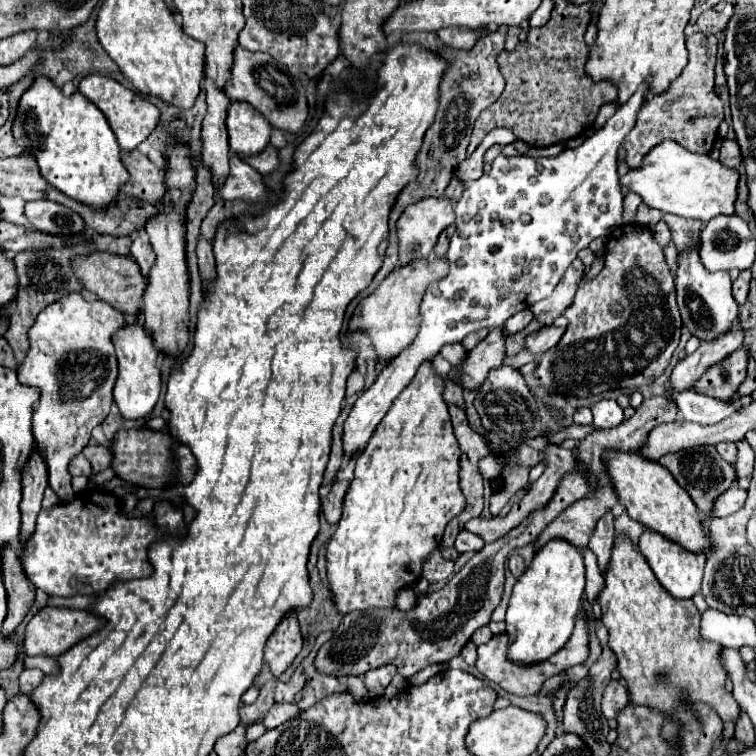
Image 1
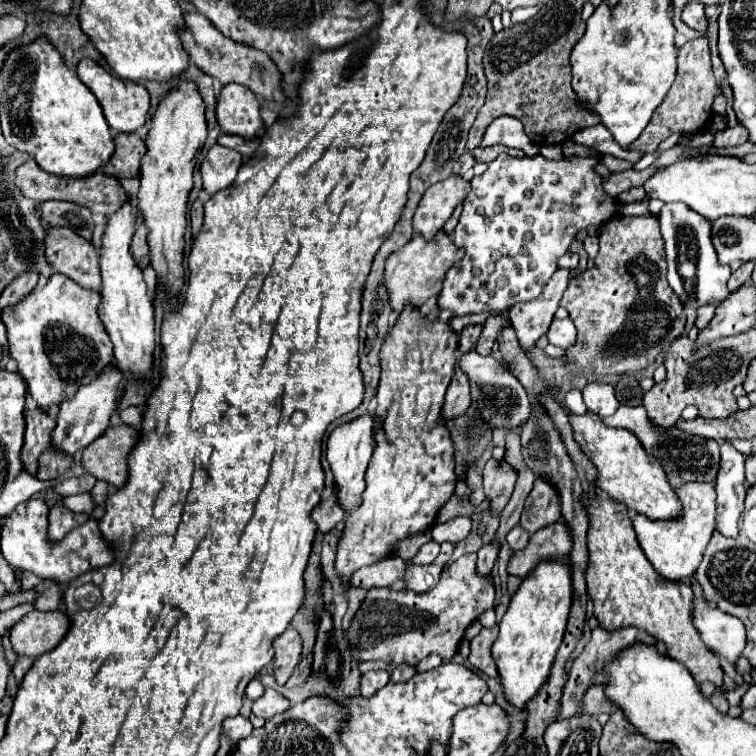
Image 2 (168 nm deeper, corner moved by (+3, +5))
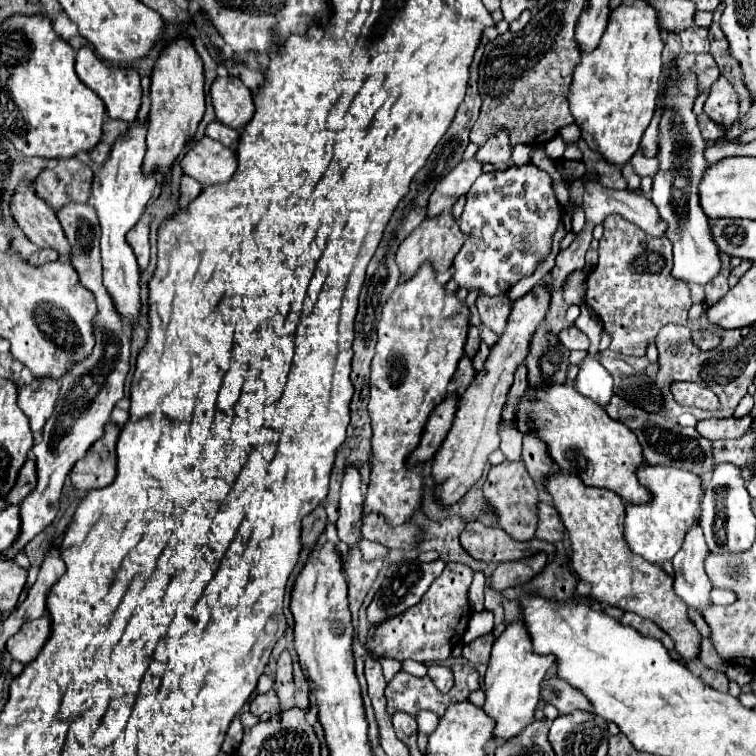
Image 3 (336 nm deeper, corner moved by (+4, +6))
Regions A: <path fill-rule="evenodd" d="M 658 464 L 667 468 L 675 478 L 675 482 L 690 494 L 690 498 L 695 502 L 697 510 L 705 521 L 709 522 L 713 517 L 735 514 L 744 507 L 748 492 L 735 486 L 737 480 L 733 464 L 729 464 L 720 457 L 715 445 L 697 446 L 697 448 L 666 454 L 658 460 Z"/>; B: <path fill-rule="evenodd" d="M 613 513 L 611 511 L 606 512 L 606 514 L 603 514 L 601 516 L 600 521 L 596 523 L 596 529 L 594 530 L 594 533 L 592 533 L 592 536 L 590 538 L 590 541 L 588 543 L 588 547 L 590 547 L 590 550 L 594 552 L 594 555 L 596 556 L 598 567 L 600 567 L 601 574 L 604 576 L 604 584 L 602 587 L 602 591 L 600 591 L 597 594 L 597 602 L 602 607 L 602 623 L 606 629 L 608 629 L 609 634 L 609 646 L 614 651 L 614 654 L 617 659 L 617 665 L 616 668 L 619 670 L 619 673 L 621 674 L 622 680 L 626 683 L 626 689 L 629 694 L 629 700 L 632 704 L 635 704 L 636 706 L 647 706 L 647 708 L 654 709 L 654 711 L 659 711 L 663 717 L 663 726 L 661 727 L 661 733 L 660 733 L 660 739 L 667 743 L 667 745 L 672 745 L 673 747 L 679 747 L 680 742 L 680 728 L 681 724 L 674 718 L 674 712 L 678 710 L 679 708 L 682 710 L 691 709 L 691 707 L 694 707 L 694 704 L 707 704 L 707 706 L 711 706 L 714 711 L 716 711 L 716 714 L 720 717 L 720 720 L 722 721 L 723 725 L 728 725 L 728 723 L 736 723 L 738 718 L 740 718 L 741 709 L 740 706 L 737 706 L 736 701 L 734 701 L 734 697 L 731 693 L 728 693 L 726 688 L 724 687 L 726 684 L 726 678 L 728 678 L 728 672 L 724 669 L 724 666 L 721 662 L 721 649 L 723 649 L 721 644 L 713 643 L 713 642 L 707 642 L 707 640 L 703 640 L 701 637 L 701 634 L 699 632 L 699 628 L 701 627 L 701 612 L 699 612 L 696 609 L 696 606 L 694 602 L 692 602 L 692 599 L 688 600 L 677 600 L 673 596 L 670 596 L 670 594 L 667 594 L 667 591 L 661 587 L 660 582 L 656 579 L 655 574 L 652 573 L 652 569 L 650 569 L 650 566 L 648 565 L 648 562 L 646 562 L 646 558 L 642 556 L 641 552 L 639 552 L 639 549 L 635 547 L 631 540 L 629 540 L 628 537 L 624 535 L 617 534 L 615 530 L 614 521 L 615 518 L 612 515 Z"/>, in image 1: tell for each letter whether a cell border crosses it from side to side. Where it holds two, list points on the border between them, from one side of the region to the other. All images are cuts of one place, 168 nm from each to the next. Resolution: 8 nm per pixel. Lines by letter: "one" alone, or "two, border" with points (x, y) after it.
A: two, border (734, 485), (726, 489), (715, 500), (712, 510), (713, 516)
B: two, border (617, 534), (614, 537), (611, 555), (603, 575)

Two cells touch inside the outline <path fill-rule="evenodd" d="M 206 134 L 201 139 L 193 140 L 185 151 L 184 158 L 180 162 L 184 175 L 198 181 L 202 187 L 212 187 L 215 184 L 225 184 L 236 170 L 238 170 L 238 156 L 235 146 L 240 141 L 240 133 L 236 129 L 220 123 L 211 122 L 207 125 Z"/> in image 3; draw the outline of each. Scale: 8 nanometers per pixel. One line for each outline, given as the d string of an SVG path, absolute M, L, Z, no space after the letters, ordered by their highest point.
M220 121L209 123L205 131L205 135L208 138L221 142L228 148L234 148L240 141L241 131L229 128L229 126L220 123Z
M204 135L193 140L180 162L184 175L198 181L202 187L225 184L238 170L235 148L228 148Z

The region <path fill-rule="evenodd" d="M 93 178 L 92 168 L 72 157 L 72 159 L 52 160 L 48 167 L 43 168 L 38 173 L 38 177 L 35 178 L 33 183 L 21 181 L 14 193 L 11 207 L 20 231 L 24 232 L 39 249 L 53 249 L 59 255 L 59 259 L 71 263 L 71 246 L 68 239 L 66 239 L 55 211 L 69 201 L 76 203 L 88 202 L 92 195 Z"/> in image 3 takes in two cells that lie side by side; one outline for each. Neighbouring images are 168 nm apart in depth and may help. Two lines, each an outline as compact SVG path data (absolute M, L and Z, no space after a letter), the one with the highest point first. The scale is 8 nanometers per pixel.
M74 157L55 159L38 173L33 188L39 198L56 211L69 201L88 202L92 195L93 178L92 168L80 160Z
M21 181L14 193L11 210L20 231L24 232L33 244L39 249L53 249L59 259L71 263L71 246L56 212L39 198L33 183Z

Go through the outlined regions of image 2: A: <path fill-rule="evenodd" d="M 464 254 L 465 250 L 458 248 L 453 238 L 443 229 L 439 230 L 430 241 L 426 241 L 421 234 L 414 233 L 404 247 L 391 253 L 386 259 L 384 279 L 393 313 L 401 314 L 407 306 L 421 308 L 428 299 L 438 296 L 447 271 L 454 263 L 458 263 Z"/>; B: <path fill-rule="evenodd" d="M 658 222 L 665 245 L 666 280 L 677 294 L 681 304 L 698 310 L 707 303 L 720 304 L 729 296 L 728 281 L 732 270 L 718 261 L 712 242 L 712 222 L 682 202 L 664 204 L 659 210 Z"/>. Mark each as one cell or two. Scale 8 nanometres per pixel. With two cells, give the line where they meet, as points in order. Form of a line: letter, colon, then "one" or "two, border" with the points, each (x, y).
A: one
B: one

